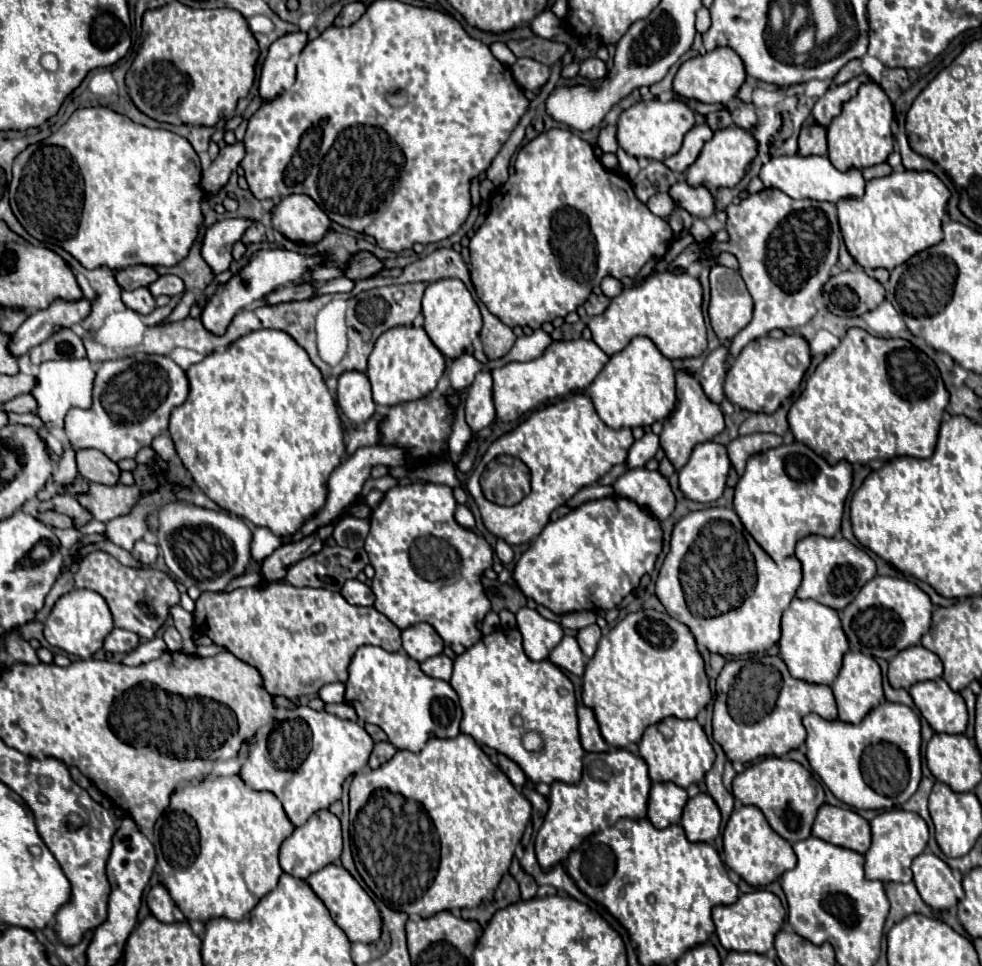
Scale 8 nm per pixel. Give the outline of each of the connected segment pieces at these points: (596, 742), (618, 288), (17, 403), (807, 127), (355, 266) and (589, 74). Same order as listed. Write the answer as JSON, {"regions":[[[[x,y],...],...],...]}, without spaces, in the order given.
{"regions":[[[[578,707],[578,723],[580,723],[580,743],[584,747],[584,751],[588,753],[604,753],[608,751],[608,743],[604,741],[604,737],[600,735],[596,717],[592,713],[592,709],[588,707]]],[[[605,277],[600,285],[602,293],[608,297],[614,298],[622,291],[622,283],[613,277]]],[[[24,393],[24,395],[4,403],[2,409],[4,411],[14,411],[14,413],[36,413],[36,399],[32,397],[32,393]]],[[[812,119],[802,125],[798,137],[800,155],[826,155],[826,127],[816,125]]],[[[358,251],[348,259],[348,267],[344,269],[344,277],[358,281],[358,279],[366,279],[366,277],[374,277],[380,271],[384,271],[384,263],[382,259],[378,259],[374,253],[370,251]]],[[[590,57],[590,59],[582,61],[582,65],[580,65],[580,75],[586,77],[586,79],[592,79],[592,81],[604,79],[606,73],[608,73],[606,63],[602,59],[598,59],[598,57]]]]}

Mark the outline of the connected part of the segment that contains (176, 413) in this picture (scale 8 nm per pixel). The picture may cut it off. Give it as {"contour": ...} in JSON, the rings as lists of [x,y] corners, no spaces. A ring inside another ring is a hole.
{"contour":[[[260,329],[260,331],[250,331],[248,335],[240,337],[230,347],[226,347],[224,353],[208,355],[204,361],[192,365],[186,371],[186,375],[190,381],[190,395],[180,407],[176,407],[172,411],[170,433],[172,433],[176,453],[182,461],[182,465],[192,475],[194,483],[220,509],[224,509],[224,511],[240,517],[240,519],[246,519],[256,527],[268,527],[274,535],[280,535],[280,537],[294,535],[300,529],[300,525],[304,525],[304,521],[314,517],[324,507],[326,495],[328,495],[328,478],[332,471],[342,463],[342,457],[344,457],[344,427],[342,427],[342,421],[338,417],[334,399],[328,393],[328,387],[326,387],[318,367],[310,361],[308,353],[288,333],[278,331],[278,329]]]}

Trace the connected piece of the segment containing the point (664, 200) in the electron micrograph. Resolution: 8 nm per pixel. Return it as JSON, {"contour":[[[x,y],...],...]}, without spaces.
{"contour":[[[658,193],[658,195],[650,197],[646,205],[648,205],[648,209],[650,209],[654,215],[660,215],[660,217],[664,217],[664,219],[668,219],[670,213],[672,213],[672,209],[674,209],[674,203],[672,203],[672,199],[670,199],[668,193]]]}

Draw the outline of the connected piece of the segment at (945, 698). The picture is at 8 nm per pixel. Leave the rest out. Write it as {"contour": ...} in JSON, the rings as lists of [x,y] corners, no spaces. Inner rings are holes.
{"contour":[[[942,677],[912,685],[910,697],[936,733],[960,735],[966,731],[966,703],[960,693],[952,691]]]}

